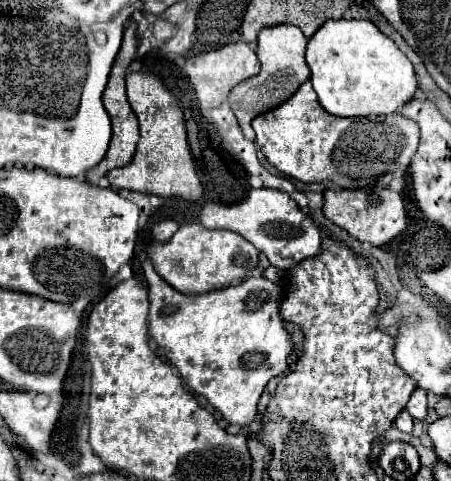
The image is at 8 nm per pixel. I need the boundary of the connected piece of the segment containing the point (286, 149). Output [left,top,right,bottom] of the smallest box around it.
[253,82,419,188]

